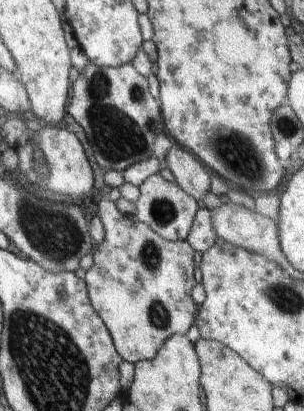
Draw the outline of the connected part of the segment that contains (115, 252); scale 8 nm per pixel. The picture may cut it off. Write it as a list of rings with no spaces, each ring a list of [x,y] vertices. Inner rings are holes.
[[[109,197],[100,200],[98,207],[105,239],[101,243],[94,242],[92,249],[94,263],[83,277],[89,299],[108,329],[117,353],[129,363],[143,360],[150,362],[166,339],[173,334],[185,335],[195,323],[199,308],[191,298],[191,289],[196,285],[193,277],[195,251],[187,240],[175,241],[175,243],[165,241],[153,229],[149,229],[149,225],[145,225],[134,215],[121,213]]]

